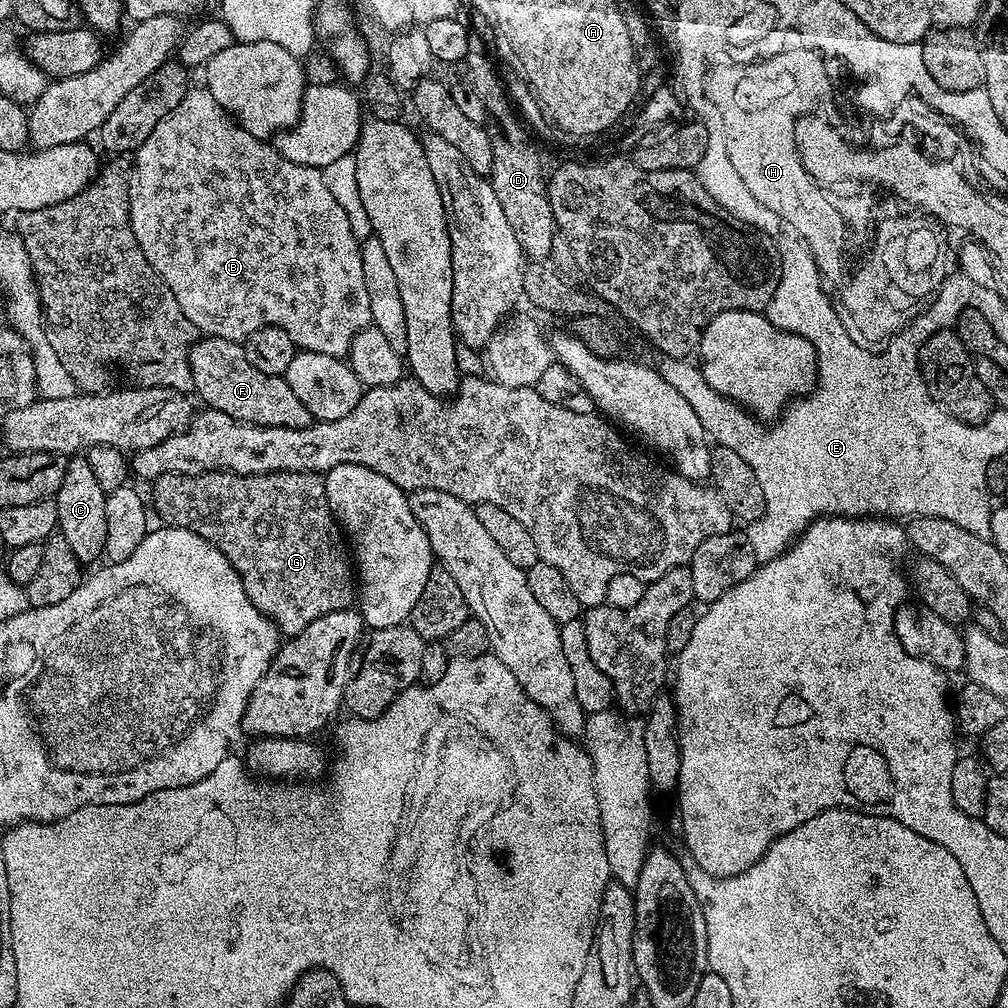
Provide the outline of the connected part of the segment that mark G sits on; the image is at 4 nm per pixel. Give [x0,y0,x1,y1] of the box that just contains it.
[150,472,358,637]

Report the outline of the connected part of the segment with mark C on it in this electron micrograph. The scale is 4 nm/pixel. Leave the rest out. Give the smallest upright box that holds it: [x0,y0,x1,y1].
[54,454,107,562]

